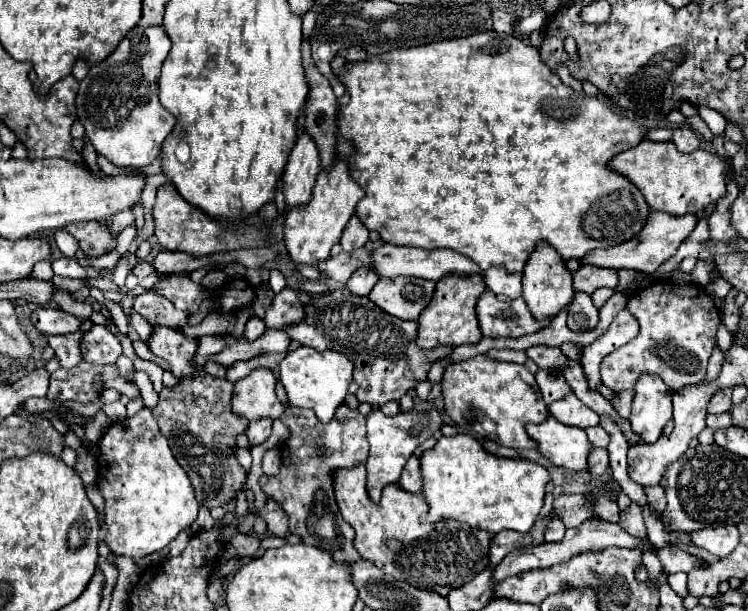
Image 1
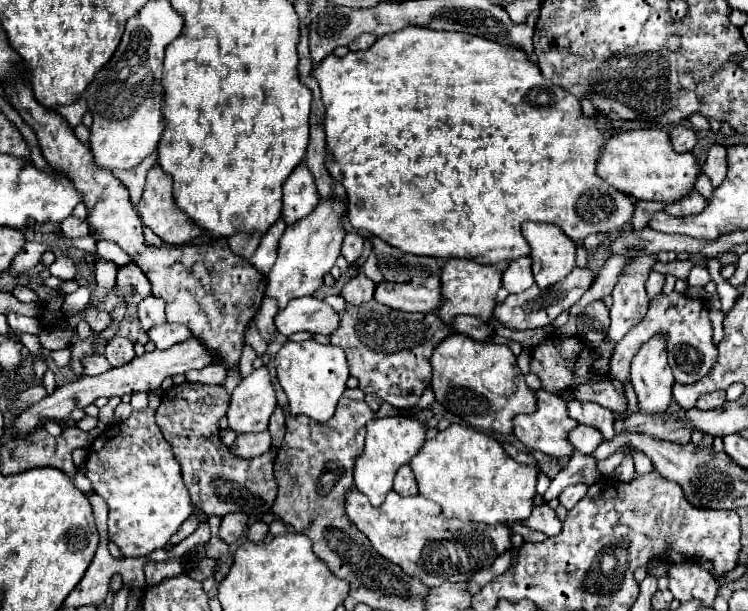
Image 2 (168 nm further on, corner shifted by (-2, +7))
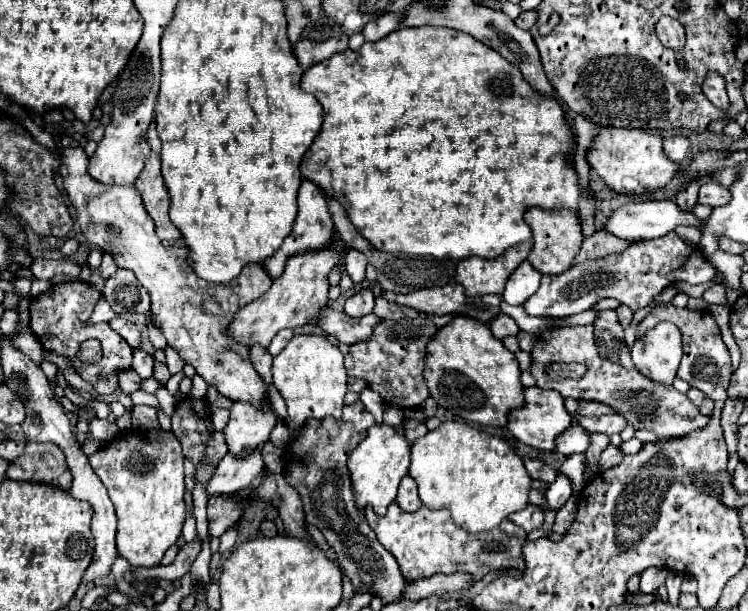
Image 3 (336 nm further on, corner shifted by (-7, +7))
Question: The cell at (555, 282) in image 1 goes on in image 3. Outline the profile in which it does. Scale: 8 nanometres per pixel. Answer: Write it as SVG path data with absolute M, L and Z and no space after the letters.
M530 208L524 214L526 224L532 228L532 250L528 254L530 264L540 272L540 274L548 274L548 276L556 276L560 272L566 272L576 254L580 252L582 246L582 232L580 232L580 224L578 224L578 216L570 210L554 210L554 212L546 212L542 208Z

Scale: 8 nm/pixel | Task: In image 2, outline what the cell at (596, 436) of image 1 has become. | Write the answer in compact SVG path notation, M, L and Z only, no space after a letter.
M575 426L569 432L569 442L573 444L573 448L581 454L591 454L601 442L603 436L601 432L597 432L597 428L585 428L585 426Z

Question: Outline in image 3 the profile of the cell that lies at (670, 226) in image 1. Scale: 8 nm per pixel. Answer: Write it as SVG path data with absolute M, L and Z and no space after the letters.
M704 182L700 186L700 194L698 194L698 204L706 204L706 206L722 206L730 200L730 192L728 188L714 184L714 182Z

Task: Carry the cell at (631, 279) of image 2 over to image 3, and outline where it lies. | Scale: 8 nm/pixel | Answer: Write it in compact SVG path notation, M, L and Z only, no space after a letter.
M668 232L662 238L632 244L620 254L604 256L598 260L586 260L558 276L542 276L538 292L534 292L534 296L530 296L526 304L522 304L522 308L528 316L564 318L592 308L600 298L616 298L632 312L638 312L674 282L684 280L690 284L706 284L712 282L714 276L716 270L712 264L706 262L700 248L694 246L692 250L674 232Z

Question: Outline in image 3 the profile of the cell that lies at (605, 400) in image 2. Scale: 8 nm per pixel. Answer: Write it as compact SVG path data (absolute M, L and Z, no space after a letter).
M580 400L578 412L588 414L588 416L602 416L602 414L612 414L614 410L608 404L598 404L598 402L592 402L592 400Z

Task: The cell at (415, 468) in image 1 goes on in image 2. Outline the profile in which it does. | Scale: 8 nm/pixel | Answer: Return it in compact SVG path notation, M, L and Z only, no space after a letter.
M407 464L397 470L393 490L399 496L415 496L417 494L417 484L413 484L413 472L409 472L409 466Z

